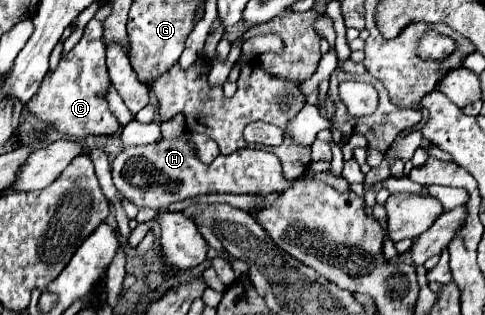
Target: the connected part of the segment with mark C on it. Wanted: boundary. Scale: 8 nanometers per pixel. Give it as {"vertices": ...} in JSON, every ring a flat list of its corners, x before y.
{"vertices":[[92,19,82,39,76,47,60,59,58,69,44,77,38,93,28,101,28,111,34,113,38,119,48,121,66,137,84,139,86,135,110,135,114,133,120,123,110,113,106,103,106,91,110,87,110,77,106,69,106,55,104,55,104,25,98,19]]}

